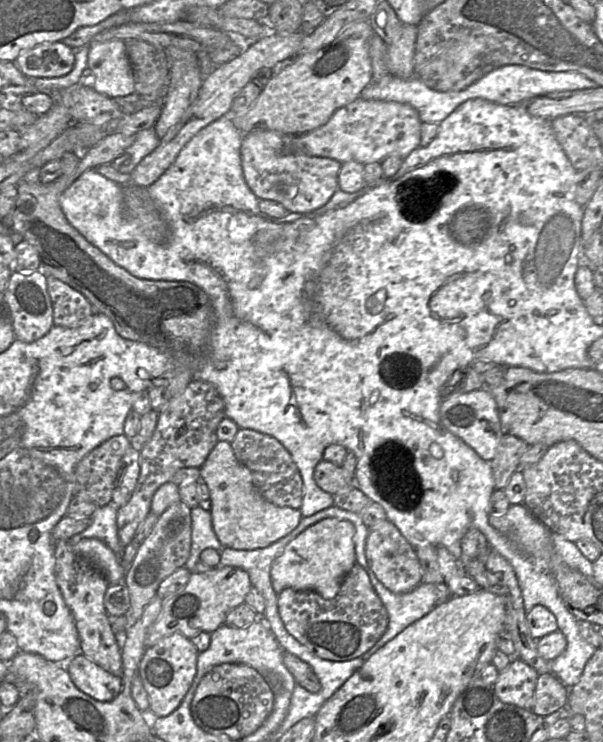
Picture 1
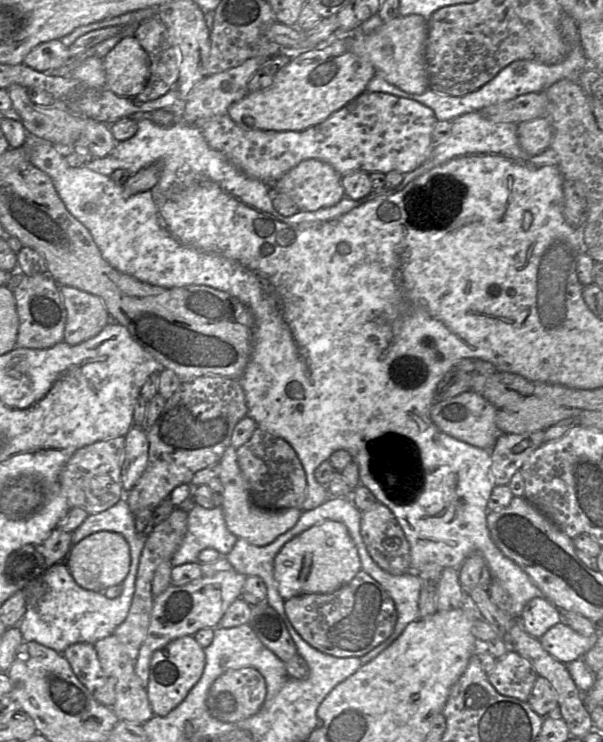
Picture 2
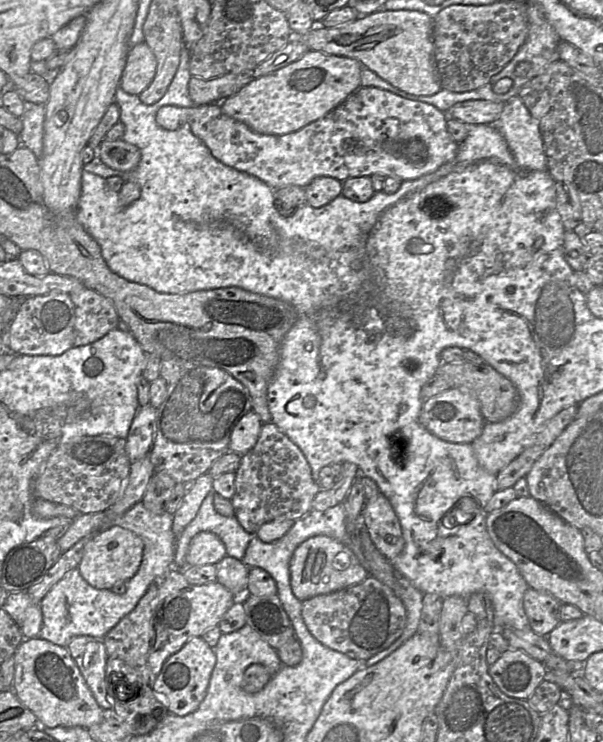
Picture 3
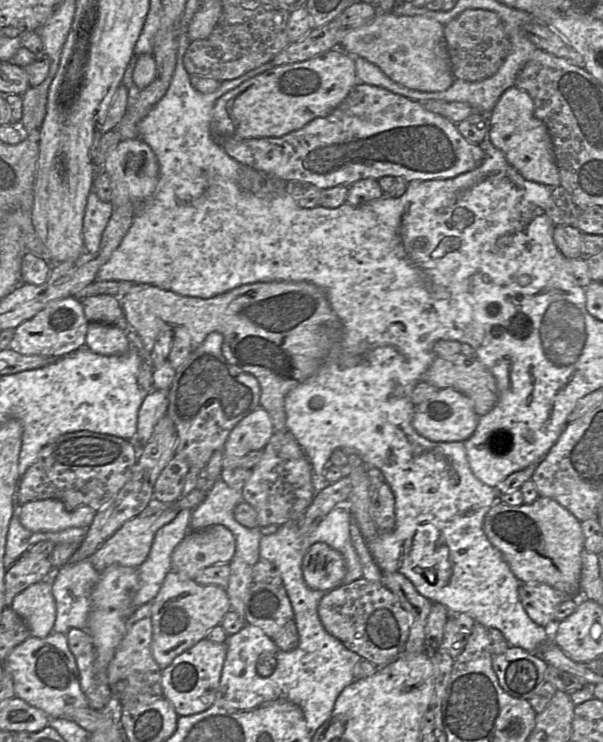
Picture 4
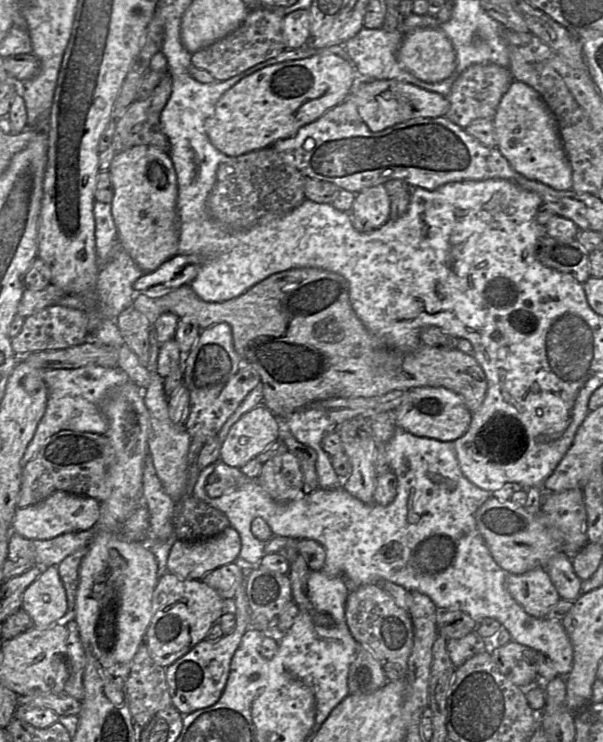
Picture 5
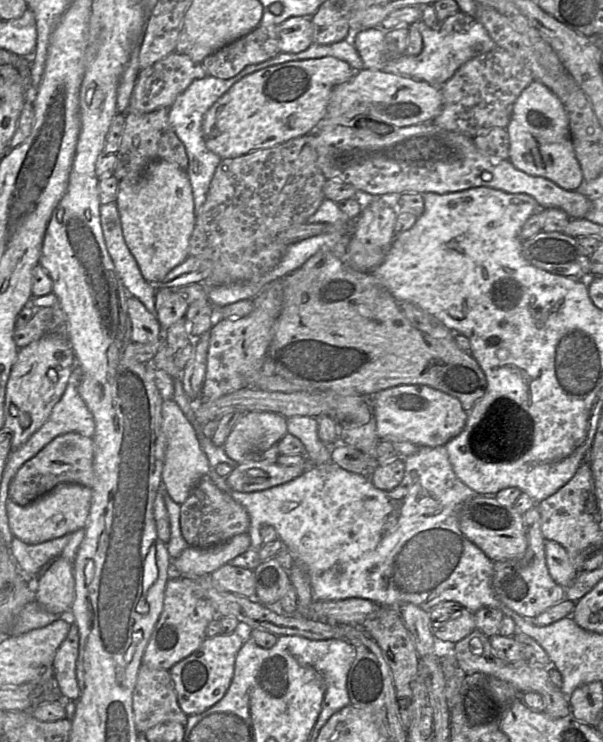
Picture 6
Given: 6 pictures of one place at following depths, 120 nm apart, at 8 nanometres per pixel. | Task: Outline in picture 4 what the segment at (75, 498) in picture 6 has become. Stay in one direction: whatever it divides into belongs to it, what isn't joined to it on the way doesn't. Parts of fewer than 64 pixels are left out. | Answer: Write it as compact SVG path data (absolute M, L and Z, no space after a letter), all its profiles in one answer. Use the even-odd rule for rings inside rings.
M42 499L18 505L20 523L32 532L57 532L68 528L88 528L96 511L89 506L69 508L55 499Z

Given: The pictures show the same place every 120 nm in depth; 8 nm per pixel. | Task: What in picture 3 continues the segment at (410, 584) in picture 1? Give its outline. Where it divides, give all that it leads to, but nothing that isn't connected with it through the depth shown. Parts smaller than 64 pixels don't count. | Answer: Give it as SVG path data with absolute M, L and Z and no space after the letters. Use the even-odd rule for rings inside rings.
M383 494L366 500L362 511L362 527L366 529L379 552L388 560L403 551L405 539L399 519L390 501Z

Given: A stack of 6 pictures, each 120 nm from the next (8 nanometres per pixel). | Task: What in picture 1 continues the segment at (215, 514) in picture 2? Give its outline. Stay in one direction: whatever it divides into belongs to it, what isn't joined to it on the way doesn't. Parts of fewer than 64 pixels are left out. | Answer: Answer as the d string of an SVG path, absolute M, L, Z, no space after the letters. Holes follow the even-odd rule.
M199 506L191 509L192 543L190 557L185 563L185 567L193 572L200 561L200 554L203 550L213 548L222 551L225 547L214 532L211 512Z

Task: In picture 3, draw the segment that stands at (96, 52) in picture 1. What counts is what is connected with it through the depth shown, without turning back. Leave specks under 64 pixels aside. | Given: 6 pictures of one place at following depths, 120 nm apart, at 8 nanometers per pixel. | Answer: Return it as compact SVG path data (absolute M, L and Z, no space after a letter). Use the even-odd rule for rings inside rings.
M145 43L131 46L128 50L119 87L132 95L141 94L152 82L157 69L155 55Z

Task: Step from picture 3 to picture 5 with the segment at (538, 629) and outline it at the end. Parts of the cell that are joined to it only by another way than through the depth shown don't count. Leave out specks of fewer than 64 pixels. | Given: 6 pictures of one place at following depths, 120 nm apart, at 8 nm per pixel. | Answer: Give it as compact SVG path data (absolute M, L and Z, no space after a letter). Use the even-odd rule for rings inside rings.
M544 567L523 574L507 574L506 588L529 615L545 618L561 599Z

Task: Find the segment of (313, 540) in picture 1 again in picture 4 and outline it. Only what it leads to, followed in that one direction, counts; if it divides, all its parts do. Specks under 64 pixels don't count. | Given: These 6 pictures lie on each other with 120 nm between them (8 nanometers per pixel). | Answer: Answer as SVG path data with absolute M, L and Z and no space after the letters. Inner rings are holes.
M316 542L303 557L302 572L310 588L331 591L342 585L346 564L339 551L324 542Z

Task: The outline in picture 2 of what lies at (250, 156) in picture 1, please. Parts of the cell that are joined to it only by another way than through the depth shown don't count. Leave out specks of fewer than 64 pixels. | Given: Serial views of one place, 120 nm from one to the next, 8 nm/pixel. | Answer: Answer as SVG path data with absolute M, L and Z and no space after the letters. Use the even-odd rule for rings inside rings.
M318 159L300 162L269 185L273 193L289 196L299 211L317 211L338 203L344 196L342 175Z

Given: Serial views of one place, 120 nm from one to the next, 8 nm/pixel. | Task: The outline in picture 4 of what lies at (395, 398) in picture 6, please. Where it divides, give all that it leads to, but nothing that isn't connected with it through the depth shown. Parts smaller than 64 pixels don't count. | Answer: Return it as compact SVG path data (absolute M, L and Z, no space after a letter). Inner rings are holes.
M454 388L438 389L428 399L415 406L412 426L423 437L436 442L464 442L476 430L479 416L471 400Z

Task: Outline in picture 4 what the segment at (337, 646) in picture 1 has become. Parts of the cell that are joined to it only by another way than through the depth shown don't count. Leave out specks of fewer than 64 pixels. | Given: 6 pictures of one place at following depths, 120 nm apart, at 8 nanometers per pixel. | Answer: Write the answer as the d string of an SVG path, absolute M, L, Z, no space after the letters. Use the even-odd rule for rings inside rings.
M364 577L327 592L318 605L318 614L328 633L339 639L350 651L373 663L378 670L398 658L404 651L410 633L410 615L399 599L381 582L370 581Z

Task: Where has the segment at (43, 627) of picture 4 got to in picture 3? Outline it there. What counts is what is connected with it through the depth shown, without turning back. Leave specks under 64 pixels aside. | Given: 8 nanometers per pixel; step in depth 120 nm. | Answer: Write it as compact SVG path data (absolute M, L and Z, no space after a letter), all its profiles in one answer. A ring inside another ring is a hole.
M20 591L3 596L2 608L17 623L26 639L39 637L43 623L40 603L35 603L27 593Z

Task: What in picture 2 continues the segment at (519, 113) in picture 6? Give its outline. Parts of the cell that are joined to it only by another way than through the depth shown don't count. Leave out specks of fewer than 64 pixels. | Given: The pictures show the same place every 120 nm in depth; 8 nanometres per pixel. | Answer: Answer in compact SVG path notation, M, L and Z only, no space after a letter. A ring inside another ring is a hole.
M536 118L518 124L518 139L529 155L539 155L551 146L553 128L546 118Z

